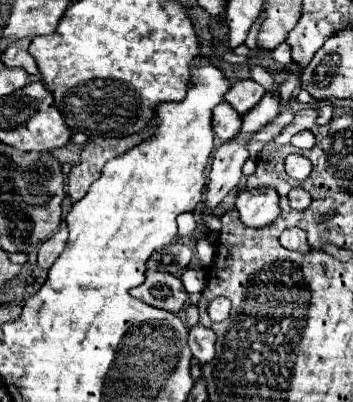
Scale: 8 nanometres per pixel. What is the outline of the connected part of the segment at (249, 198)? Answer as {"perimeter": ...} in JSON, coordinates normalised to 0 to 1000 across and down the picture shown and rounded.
{"perimeter":[[[680,468],[669,522],[680,547],[708,567],[742,567],[782,547],[793,532],[788,483],[771,468]]]}

